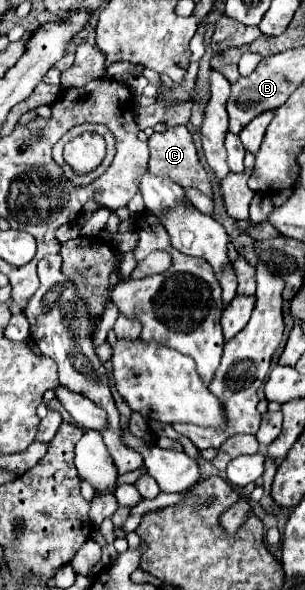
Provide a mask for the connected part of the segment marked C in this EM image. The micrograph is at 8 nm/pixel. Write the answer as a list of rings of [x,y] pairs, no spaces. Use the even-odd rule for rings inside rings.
[[[169,127],[163,133],[153,133],[147,143],[149,143],[149,151],[151,151],[151,157],[149,157],[151,173],[169,177],[181,187],[195,187],[209,197],[213,195],[211,193],[211,183],[207,179],[207,173],[205,173],[203,165],[197,159],[197,149],[195,149],[195,143],[193,143],[191,133],[187,131],[187,127]]]

